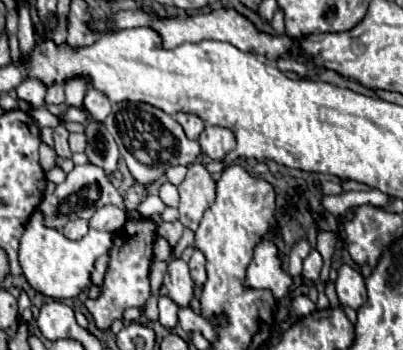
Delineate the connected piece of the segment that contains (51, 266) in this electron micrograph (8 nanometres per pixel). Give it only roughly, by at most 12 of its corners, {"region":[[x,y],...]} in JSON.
{"region":[[35,211],[19,263],[35,291],[53,299],[89,287],[113,233],[71,241]]}

